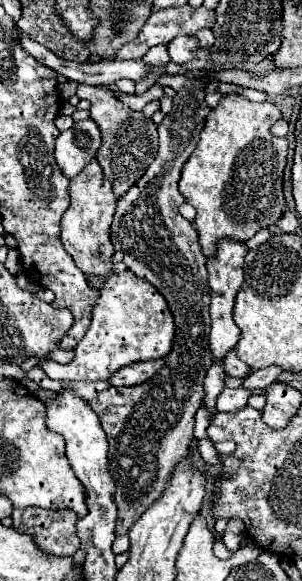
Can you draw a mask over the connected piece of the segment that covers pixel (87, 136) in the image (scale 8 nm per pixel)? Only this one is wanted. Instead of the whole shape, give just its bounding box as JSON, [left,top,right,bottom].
[55,117,101,177]

